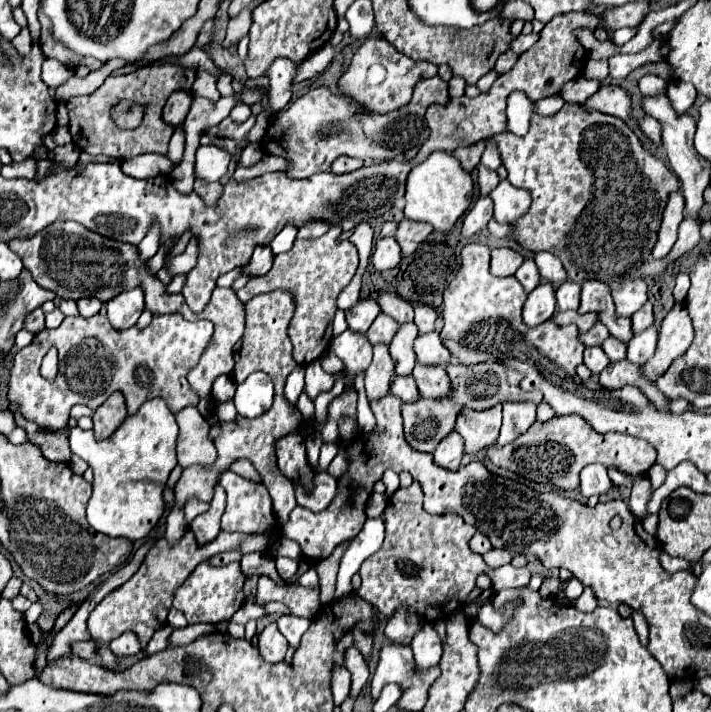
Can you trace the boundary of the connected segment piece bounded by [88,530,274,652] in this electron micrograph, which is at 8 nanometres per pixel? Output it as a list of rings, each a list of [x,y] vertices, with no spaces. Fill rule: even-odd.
[[[186,530],[182,540],[174,546],[170,546],[166,542],[166,538],[160,538],[154,544],[154,548],[148,552],[148,556],[144,558],[138,572],[124,586],[120,586],[118,590],[108,594],[108,598],[104,598],[92,611],[88,618],[88,630],[90,630],[91,638],[108,644],[125,631],[136,632],[136,636],[142,644],[142,652],[144,652],[152,634],[158,628],[166,626],[166,616],[172,606],[172,594],[180,586],[180,582],[184,582],[190,576],[192,568],[196,568],[200,562],[208,560],[214,554],[220,554],[224,550],[240,548],[242,554],[256,552],[256,550],[266,552],[272,544],[274,544],[272,536],[260,536],[260,534],[250,536],[250,534],[230,534],[230,532],[220,532],[218,538],[214,542],[206,544],[204,548],[198,546],[198,542],[194,540],[194,534],[190,530]]]

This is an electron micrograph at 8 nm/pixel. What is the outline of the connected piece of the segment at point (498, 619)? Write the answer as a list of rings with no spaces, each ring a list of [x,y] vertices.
[[[482,602],[480,606],[478,606],[478,620],[480,620],[484,626],[488,626],[488,628],[498,630],[498,628],[502,628],[502,626],[507,624],[508,620],[512,618],[513,610],[514,605],[508,604],[502,611],[497,612],[489,602]]]

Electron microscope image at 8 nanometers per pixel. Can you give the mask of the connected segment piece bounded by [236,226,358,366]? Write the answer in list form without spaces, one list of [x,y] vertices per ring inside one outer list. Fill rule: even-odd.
[[[332,226],[324,236],[316,240],[296,240],[290,252],[274,256],[274,264],[268,274],[260,278],[251,278],[244,288],[236,292],[238,300],[246,303],[256,295],[277,289],[296,292],[296,312],[288,326],[288,336],[292,340],[292,358],[300,366],[308,366],[318,360],[326,350],[332,336],[332,320],[336,312],[336,296],[348,286],[356,268],[358,268],[358,250],[348,240],[336,244],[336,238],[342,234],[340,226]]]

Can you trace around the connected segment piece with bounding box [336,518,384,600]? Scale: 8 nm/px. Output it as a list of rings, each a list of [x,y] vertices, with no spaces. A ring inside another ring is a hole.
[[[368,518],[360,534],[354,538],[354,542],[348,546],[340,560],[338,570],[338,582],[336,582],[336,598],[344,600],[354,590],[350,580],[358,572],[360,564],[372,556],[384,542],[384,522],[380,518]]]

